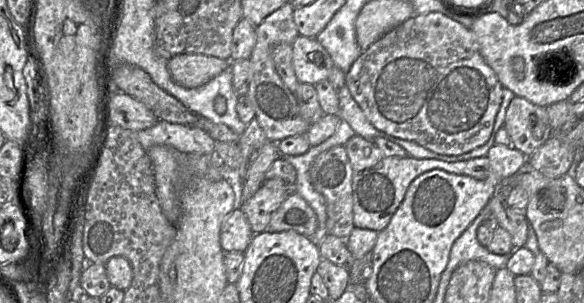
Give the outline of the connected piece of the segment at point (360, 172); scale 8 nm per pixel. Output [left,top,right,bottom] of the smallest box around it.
[345,134,490,232]

